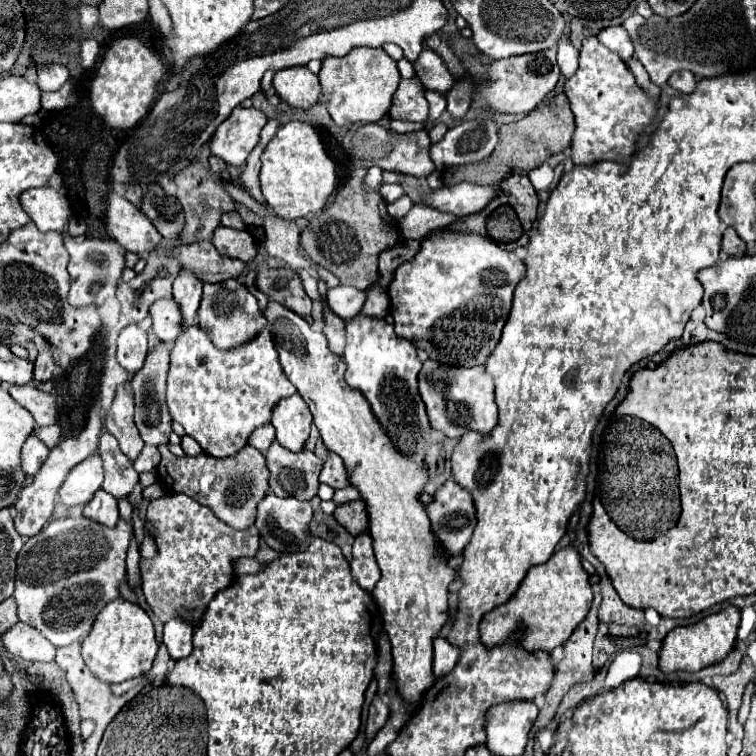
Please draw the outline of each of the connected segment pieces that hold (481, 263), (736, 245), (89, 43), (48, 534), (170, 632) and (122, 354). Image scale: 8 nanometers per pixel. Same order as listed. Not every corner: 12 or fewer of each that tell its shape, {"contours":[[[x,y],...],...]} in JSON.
{"contours":[[[434,229],[388,287],[434,361],[486,363],[524,261]],[[726,227],[722,251],[728,257],[746,253],[746,243]],[[84,39],[80,45],[82,67],[92,69],[100,55],[100,43]],[[52,521],[16,559],[20,621],[82,641],[120,597],[132,527]],[[182,619],[164,625],[164,643],[174,661],[192,651],[192,627]],[[134,323],[118,337],[118,363],[136,373],[148,353],[148,335]]]}

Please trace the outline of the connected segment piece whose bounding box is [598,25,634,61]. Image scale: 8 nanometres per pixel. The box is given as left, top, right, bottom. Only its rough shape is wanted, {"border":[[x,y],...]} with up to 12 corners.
{"border":[[606,27],[598,39],[620,59],[634,55],[634,45],[620,27]]}

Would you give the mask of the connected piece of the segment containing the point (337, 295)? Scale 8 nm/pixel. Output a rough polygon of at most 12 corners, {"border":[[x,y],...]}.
{"border":[[346,285],[328,289],[328,307],[342,319],[360,313],[366,293]]}

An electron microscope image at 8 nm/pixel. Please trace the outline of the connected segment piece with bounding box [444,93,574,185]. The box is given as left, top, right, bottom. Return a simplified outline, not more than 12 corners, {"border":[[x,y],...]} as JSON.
{"border":[[560,93],[502,125],[488,159],[446,185],[500,185],[570,147],[574,115]]}

